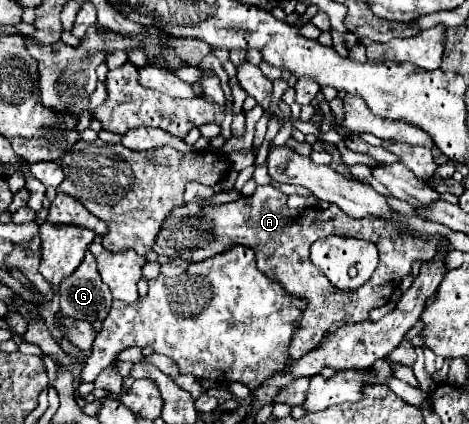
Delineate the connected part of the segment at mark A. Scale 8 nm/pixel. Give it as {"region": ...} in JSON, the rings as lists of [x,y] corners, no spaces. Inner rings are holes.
{"region":[[[266,185],[256,187],[256,193],[250,197],[240,197],[232,203],[218,207],[206,207],[204,211],[198,207],[196,201],[176,207],[176,211],[172,211],[172,215],[164,221],[154,251],[158,255],[182,257],[196,263],[218,255],[220,251],[226,251],[236,243],[244,243],[252,249],[260,247],[262,273],[270,279],[276,279],[288,291],[288,295],[294,295],[308,303],[300,327],[290,343],[290,357],[300,359],[302,353],[308,353],[324,339],[328,325],[336,321],[354,323],[354,319],[366,319],[370,309],[386,305],[394,289],[400,285],[402,277],[412,271],[412,265],[420,259],[432,259],[436,251],[436,241],[438,235],[430,235],[428,239],[404,235],[398,231],[396,223],[374,215],[362,219],[351,218],[335,204],[331,204],[325,211],[314,210],[312,207],[292,211],[288,209],[286,195],[282,191]],[[329,235],[369,240],[376,245],[382,255],[382,263],[378,263],[378,269],[374,271],[372,279],[364,283],[364,287],[356,291],[340,291],[332,287],[332,283],[312,265],[310,245],[316,239]]]}

